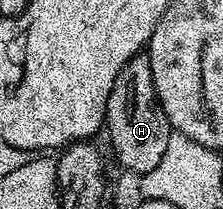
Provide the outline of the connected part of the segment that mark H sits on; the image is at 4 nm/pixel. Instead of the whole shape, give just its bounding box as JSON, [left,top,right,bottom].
[104,54,172,176]

